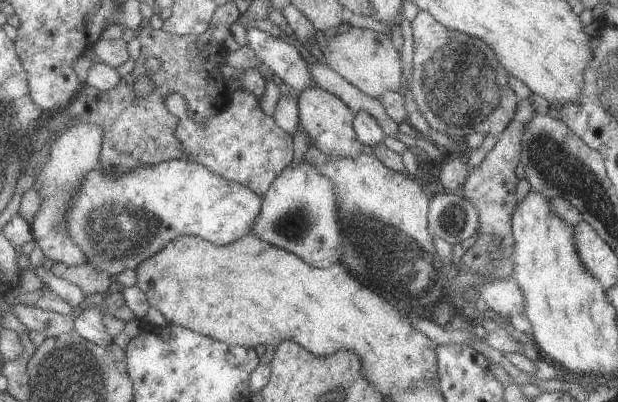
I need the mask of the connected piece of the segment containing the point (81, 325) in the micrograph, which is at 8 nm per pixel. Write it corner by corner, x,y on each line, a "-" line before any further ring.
100,306
79,310
73,316
74,329
85,339
99,346
110,345
113,337
108,333
102,321

